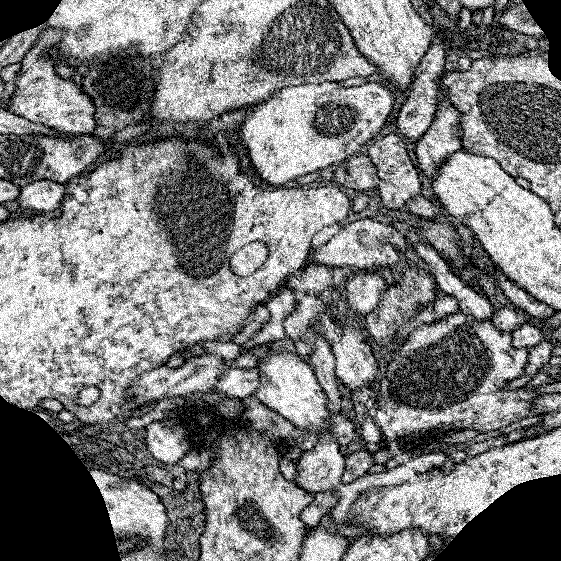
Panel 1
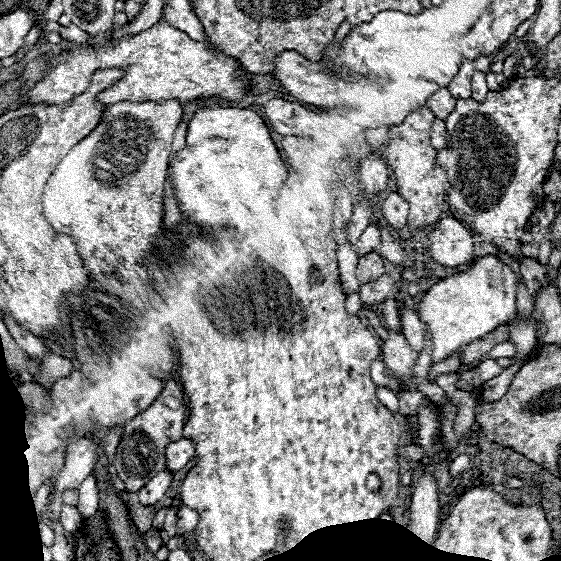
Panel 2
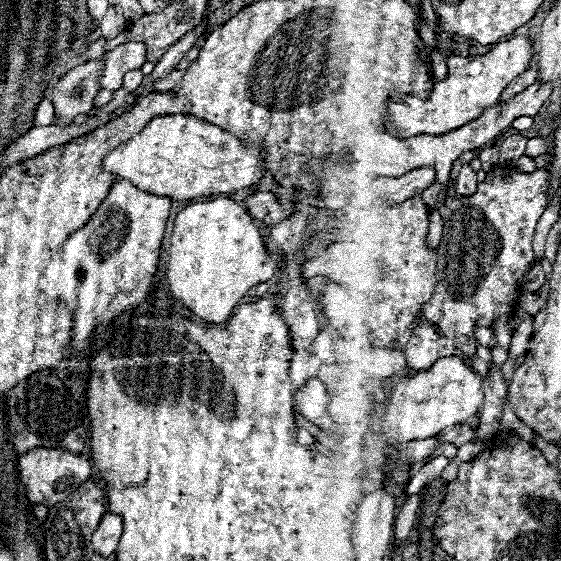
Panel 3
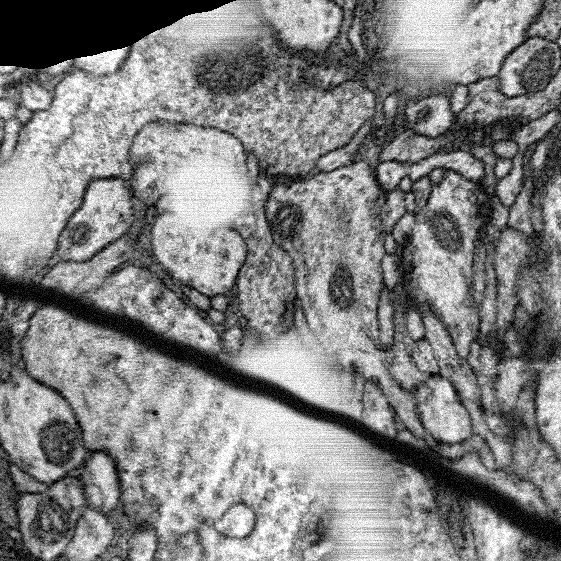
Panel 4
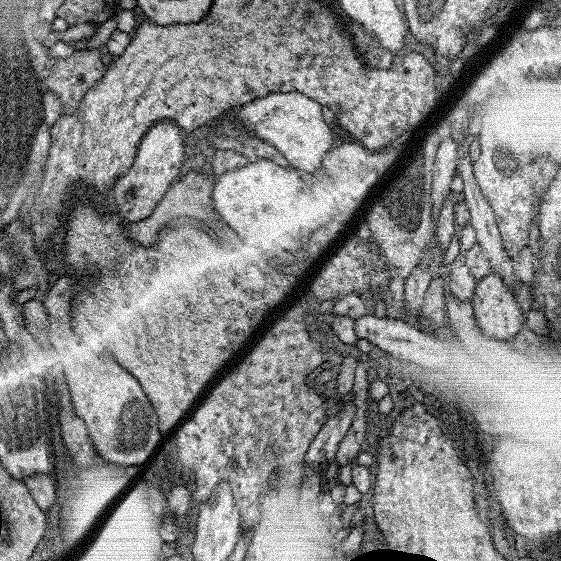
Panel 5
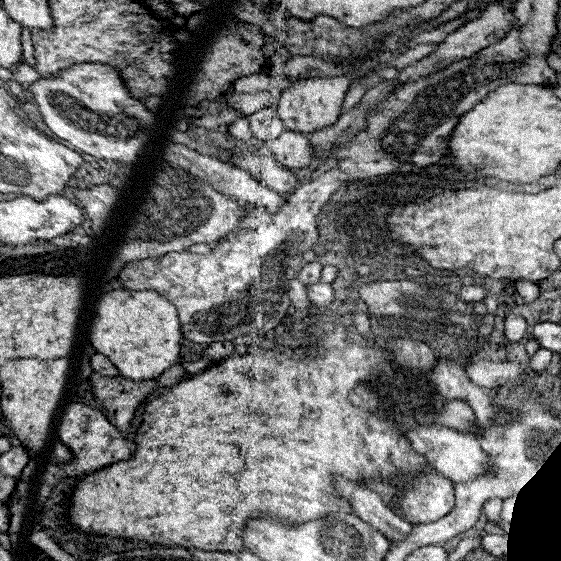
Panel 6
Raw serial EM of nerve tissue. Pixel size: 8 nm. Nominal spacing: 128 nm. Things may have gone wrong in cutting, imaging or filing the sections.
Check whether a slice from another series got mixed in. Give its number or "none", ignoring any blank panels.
none

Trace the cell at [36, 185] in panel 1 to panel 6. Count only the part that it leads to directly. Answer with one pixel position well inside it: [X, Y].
[368, 505]

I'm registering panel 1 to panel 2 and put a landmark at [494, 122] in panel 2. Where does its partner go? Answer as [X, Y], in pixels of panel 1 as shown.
[491, 369]

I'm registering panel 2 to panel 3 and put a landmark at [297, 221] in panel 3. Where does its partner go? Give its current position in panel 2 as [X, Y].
[311, 127]

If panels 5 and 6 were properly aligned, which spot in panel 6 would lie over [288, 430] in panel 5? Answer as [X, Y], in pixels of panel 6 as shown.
[404, 353]

